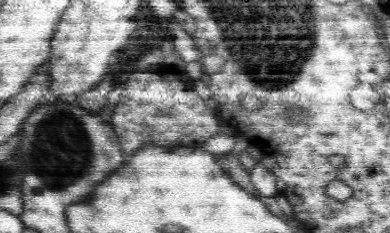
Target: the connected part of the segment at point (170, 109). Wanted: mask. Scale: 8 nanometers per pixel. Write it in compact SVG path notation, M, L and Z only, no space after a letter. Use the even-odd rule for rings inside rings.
M134 73L124 88L124 97L111 111L111 128L126 153L134 153L144 143L156 145L202 145L220 131L216 115L186 81L170 73Z

